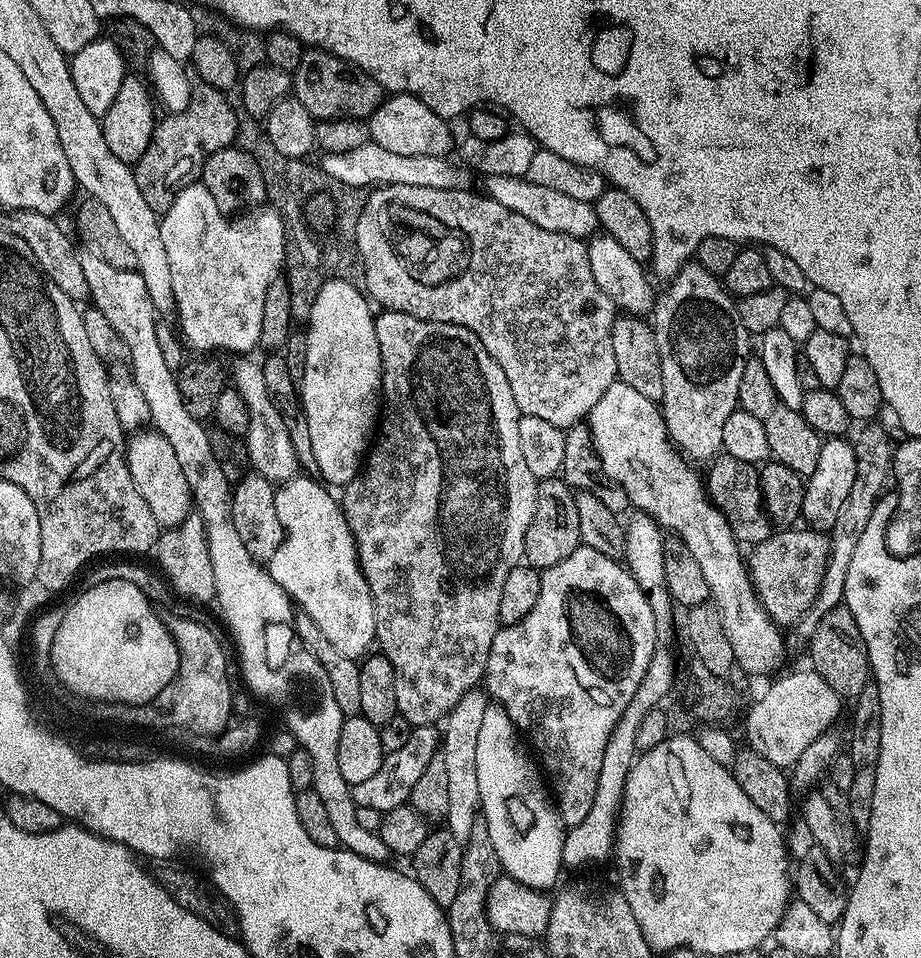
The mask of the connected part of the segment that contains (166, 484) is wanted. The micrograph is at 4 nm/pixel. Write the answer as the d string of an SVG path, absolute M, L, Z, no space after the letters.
M133 431L126 440L126 455L130 478L134 478L134 486L138 486L138 494L146 498L146 506L150 506L150 514L154 514L154 518L161 526L180 524L194 512L192 491L186 482L186 474L182 474L182 466L178 466L178 457L161 432Z

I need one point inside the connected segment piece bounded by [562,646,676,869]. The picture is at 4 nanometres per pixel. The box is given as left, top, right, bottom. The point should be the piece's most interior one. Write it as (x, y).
(594, 838)

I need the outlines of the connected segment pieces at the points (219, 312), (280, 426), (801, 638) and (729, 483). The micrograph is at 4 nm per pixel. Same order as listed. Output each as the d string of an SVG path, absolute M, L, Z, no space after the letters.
M197 182L189 184L187 188L174 198L170 210L162 213L160 222L162 230L162 243L166 245L166 255L170 261L170 286L174 286L174 316L180 319L180 332L184 335L184 340L192 348L197 348L197 353L212 354L215 348L221 348L224 352L236 352L232 354L248 354L252 347L259 345L259 334L262 329L262 306L266 297L267 287L274 282L282 272L286 264L286 220L275 208L271 206L261 206L255 210L249 210L235 218L229 218L225 212L218 210L214 202L214 194L204 187L203 183Z
M236 358L230 364L230 384L242 394L246 402L246 410L250 410L250 426L246 443L248 446L249 465L260 476L271 480L273 485L279 486L295 477L298 472L298 465L294 446L291 445L290 433L286 430L282 414L274 406L269 391L266 390L266 383L263 377L261 365L252 358Z
M868 422L857 436L854 436L854 447L856 450L856 461L858 470L854 476L854 486L850 490L850 498L838 510L838 518L834 518L834 526L830 530L830 558L826 564L826 574L822 576L822 586L814 606L806 610L806 614L796 624L791 625L788 636L788 644L792 648L807 649L814 638L814 630L818 630L818 622L830 614L830 610L841 607L844 602L844 591L846 590L846 573L850 570L850 561L854 558L854 550L858 541L862 539L862 533L870 518L877 515L876 503L884 492L884 487L890 484L890 469L892 467L892 454L894 451L894 440L888 437L888 432L880 422Z
M720 454L707 465L707 468L706 491L708 498L726 518L734 538L741 545L755 546L761 544L767 536L771 536L774 525L764 509L764 498L760 492L760 474L757 465L741 462L738 458L727 454Z

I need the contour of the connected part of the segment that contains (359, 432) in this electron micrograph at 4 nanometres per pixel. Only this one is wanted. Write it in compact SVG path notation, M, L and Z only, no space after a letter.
M330 278L326 286L312 297L306 325L306 370L298 382L300 403L309 423L314 460L323 483L328 486L348 484L360 473L370 448L370 437L382 412L382 358L378 350L376 316L369 297L352 284L355 283L348 278Z

